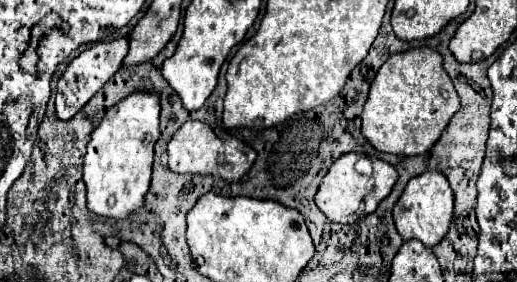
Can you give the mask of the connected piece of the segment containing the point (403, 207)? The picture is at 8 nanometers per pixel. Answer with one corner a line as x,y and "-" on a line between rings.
424,172
412,178
394,206
394,224
402,240
420,240
424,246
436,246
448,232
454,214
454,194
442,172

